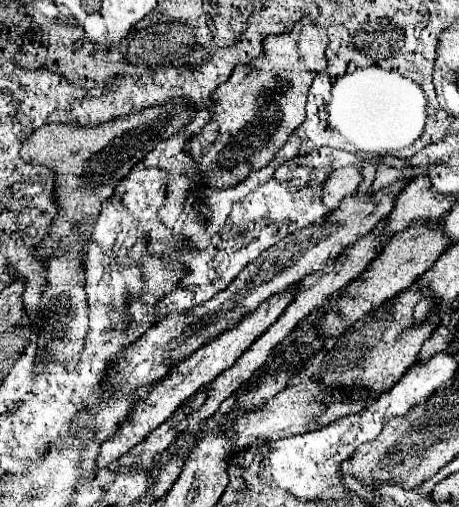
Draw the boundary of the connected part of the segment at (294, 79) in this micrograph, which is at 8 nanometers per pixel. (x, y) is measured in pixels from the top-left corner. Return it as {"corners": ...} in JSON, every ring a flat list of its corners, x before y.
{"corners":[[303,16,289,32,283,34,269,34,263,38,263,56,251,60,249,64,237,64,229,82,219,86,213,94,213,112,215,116,203,128,199,136,195,136,187,152,197,160,201,180,197,186,211,186,211,188,227,188,241,180,245,180,253,170,259,170,271,162,277,150,287,142,289,134,305,120,305,102,307,90,317,76,327,68,325,48,329,44,327,30,311,22,311,18]]}

